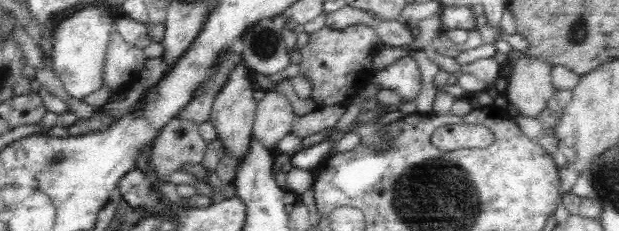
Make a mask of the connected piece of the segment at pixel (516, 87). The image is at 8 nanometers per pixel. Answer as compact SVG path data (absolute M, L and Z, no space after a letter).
M523 54L514 59L508 87L507 102L510 102L522 116L538 116L554 94L552 84L552 65L535 56Z

